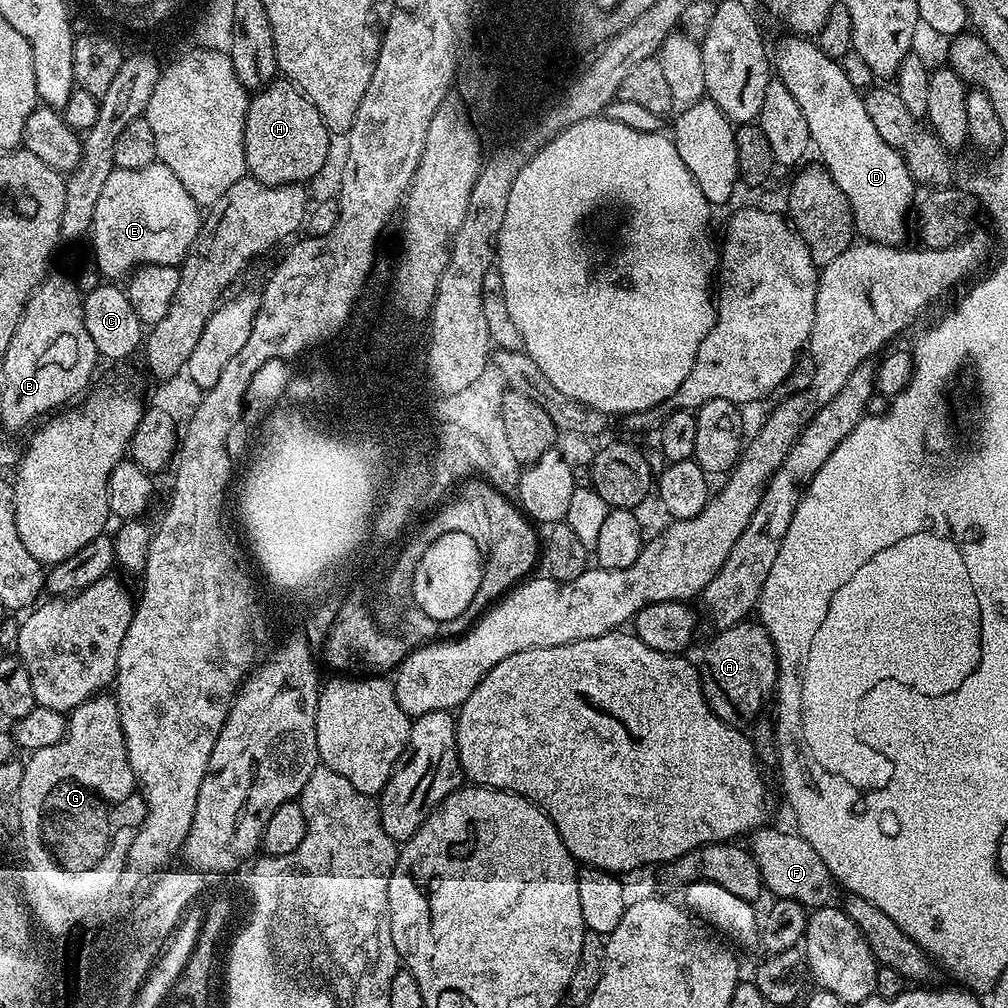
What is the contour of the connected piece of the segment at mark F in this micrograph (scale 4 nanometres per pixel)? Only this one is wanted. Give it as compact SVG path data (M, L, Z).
M765 826L751 833L750 851L754 862L758 862L758 870L764 879L765 889L773 897L781 900L797 900L809 910L826 908L833 903L838 893L836 879L830 874L826 862L818 858L814 846L806 842L795 830L783 832L780 828Z

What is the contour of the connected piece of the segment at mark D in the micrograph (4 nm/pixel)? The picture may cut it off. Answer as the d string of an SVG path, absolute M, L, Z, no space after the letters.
M785 35L785 40L774 48L774 76L794 94L794 102L798 102L802 114L806 117L806 126L812 135L812 144L820 151L819 159L823 167L838 182L842 194L852 207L852 223L855 231L860 232L865 241L873 244L890 244L900 246L905 243L904 223L908 220L908 207L912 204L912 188L914 181L906 166L903 155L895 148L886 146L878 134L878 126L870 122L870 114L866 114L863 95L850 84L839 60L831 60L821 50L819 43L803 36Z

